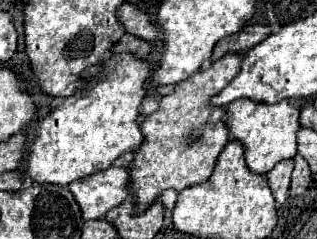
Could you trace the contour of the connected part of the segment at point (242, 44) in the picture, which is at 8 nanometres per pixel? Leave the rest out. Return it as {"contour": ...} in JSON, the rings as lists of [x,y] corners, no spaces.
{"contour":[[[257,23],[246,25],[244,30],[238,32],[236,40],[222,40],[222,42],[216,44],[216,48],[212,52],[212,60],[218,60],[218,58],[222,58],[226,54],[242,54],[242,52],[248,52],[254,44],[258,44],[258,40],[267,38],[268,34],[272,34],[272,30],[268,25]]]}

